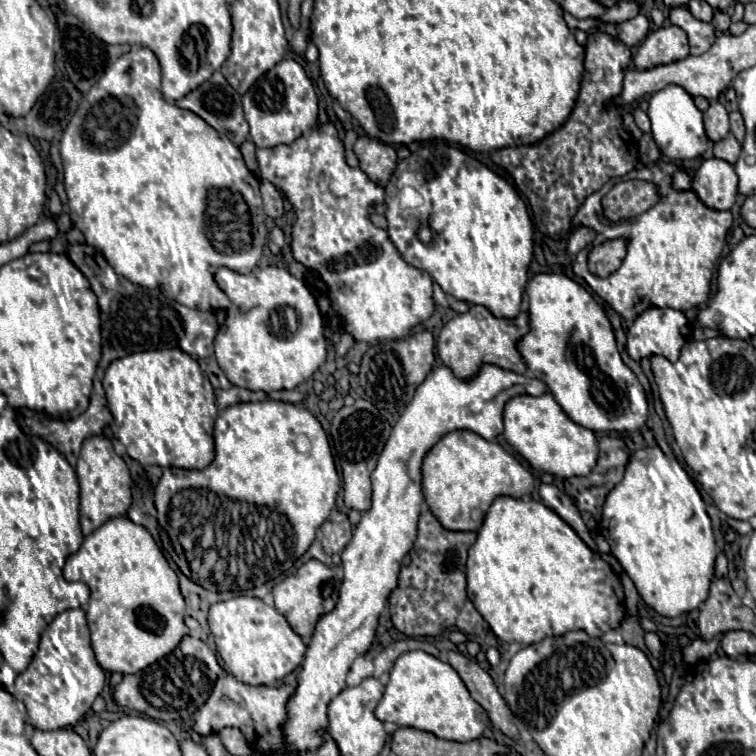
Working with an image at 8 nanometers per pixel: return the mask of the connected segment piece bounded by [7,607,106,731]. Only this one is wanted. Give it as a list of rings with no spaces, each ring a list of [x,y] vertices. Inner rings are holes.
[[[66,609],[56,615],[54,621],[42,633],[39,650],[26,671],[18,673],[15,683],[7,690],[24,703],[28,721],[36,729],[50,731],[62,727],[74,727],[84,713],[92,707],[94,699],[102,693],[106,675],[96,663],[90,647],[90,633],[86,625],[84,609]]]

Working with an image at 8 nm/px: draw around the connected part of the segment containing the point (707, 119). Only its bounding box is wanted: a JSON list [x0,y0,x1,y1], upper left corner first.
[704,103,730,141]

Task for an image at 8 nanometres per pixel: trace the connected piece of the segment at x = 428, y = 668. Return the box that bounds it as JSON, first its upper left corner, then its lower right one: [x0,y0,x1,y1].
[376,651,488,741]

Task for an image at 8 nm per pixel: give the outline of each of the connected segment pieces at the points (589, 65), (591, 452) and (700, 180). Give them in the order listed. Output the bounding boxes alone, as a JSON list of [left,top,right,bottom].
[[492,33,638,239],[504,393,598,479],[692,159,738,209]]

